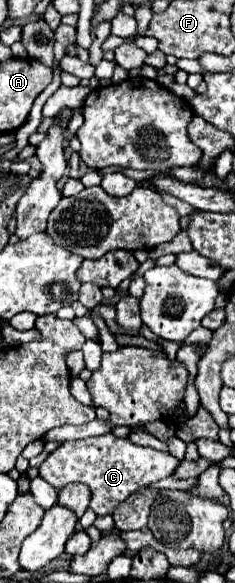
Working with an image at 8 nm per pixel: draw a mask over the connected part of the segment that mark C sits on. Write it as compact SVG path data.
M102 434L86 440L64 442L58 450L50 452L46 462L40 466L40 476L48 484L52 484L56 490L72 482L88 484L92 490L90 508L98 516L104 516L104 514L112 514L114 508L136 490L152 482L158 482L166 476L172 476L178 466L180 466L180 460L168 452L136 446L128 438L118 438L114 434Z

